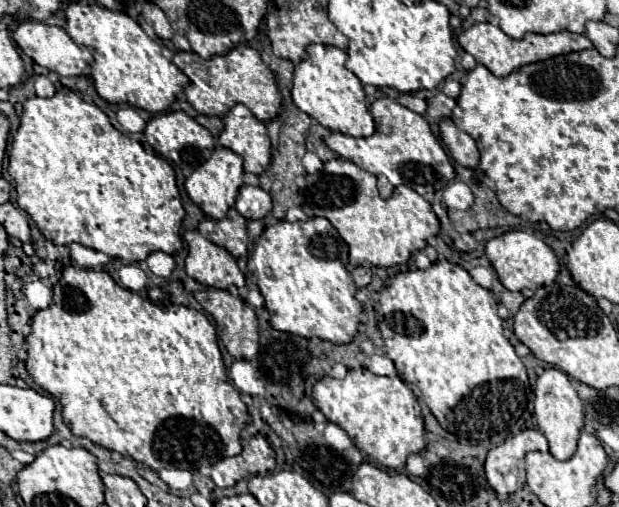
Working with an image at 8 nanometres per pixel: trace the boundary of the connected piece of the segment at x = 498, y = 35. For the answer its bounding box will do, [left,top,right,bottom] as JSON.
[458,23,592,77]

